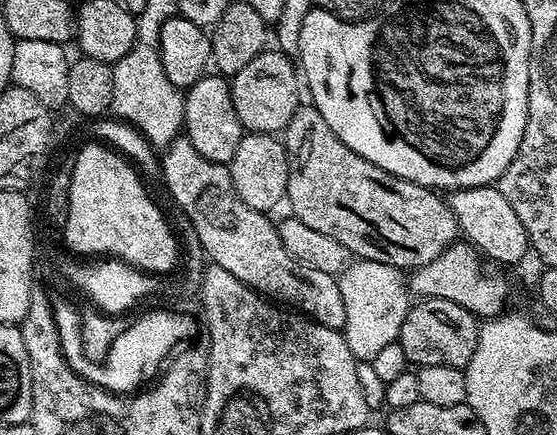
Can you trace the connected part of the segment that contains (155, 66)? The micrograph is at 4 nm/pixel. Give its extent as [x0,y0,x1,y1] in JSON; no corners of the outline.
[112,42,184,127]

